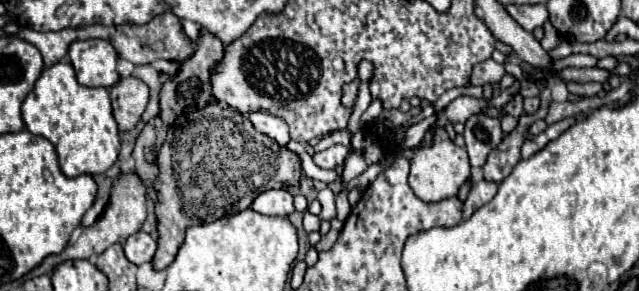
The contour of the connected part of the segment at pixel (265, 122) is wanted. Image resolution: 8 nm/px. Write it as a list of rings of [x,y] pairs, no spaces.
[[[258,111],[258,113],[252,113],[252,115],[250,115],[250,121],[252,121],[252,125],[256,127],[256,131],[268,135],[270,139],[276,139],[276,143],[280,143],[282,147],[290,141],[288,125],[286,125],[282,119]]]

